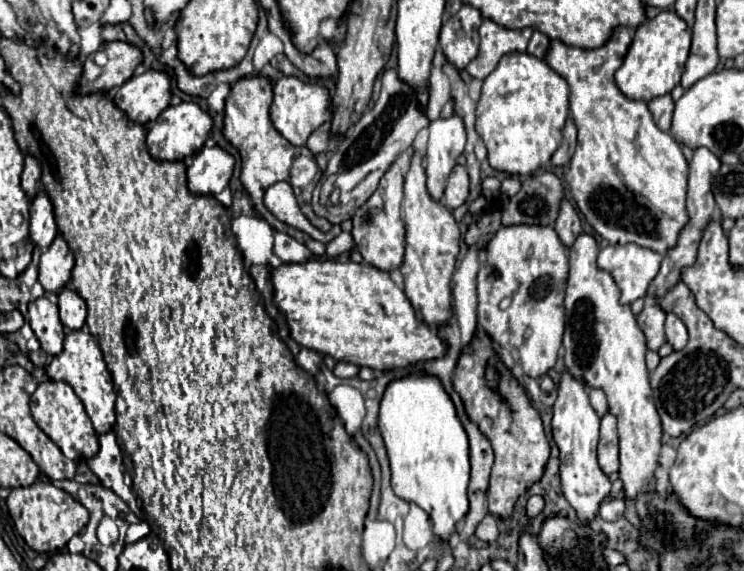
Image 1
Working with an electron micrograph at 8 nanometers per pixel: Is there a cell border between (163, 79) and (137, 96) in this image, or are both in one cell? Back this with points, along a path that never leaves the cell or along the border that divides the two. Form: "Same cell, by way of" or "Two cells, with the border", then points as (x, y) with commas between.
Same cell, by way of (153, 93), (139, 94)

